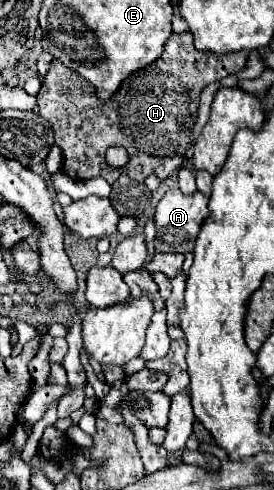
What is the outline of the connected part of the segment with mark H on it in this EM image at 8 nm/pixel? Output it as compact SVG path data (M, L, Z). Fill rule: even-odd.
M191 32L171 34L163 54L149 66L127 76L119 92L109 100L101 100L97 90L67 70L61 62L53 62L45 84L37 98L39 114L47 116L55 132L55 144L63 150L63 170L75 180L105 178L113 184L121 174L143 182L151 172L165 180L175 168L183 164L187 148L191 144L191 128L197 118L197 104L201 90L229 74L239 72L245 66L245 52L197 52ZM121 146L127 150L129 162L121 168L105 162L105 150Z

